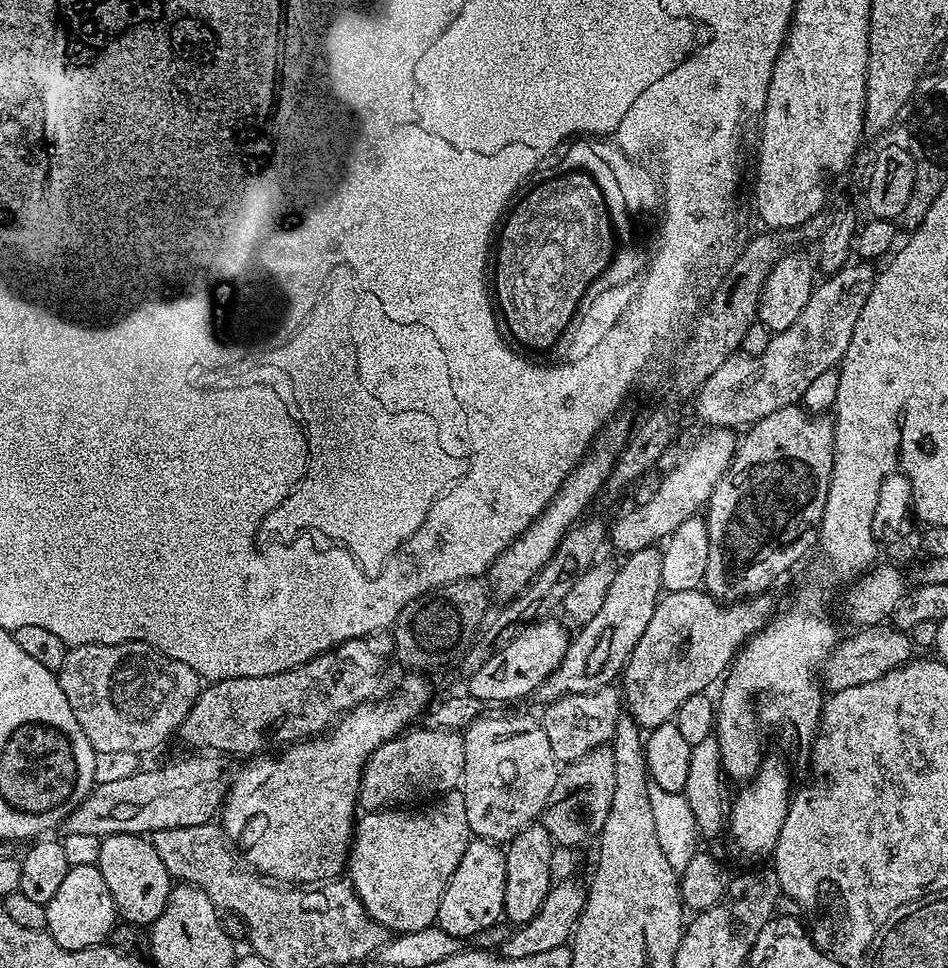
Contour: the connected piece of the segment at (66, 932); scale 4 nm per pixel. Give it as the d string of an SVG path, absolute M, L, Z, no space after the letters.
M97 865L69 867L62 887L46 906L48 909L47 933L67 952L82 950L103 945L112 935L118 923L118 913L114 906L114 898L110 894L110 886L106 886L106 878L102 878Z

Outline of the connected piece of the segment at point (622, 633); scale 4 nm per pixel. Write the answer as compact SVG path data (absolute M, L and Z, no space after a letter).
M651 546L629 552L623 560L624 565L616 568L616 577L610 584L602 610L598 610L598 614L590 618L590 622L582 625L577 636L575 633L569 639L562 662L538 685L534 693L535 699L551 702L570 694L593 692L613 683L623 673L662 596L664 558L659 547Z

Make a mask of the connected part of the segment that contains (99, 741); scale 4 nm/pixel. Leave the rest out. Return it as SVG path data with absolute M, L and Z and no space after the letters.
M137 640L121 644L83 644L77 648L69 647L66 662L59 670L58 679L62 686L62 694L66 694L66 702L70 702L70 710L74 710L74 718L78 718L78 726L82 726L82 734L86 734L86 738L90 738L90 746L98 754L104 754L104 752L148 752L151 748L158 747L171 732L173 735L179 729L202 689L202 678L193 668L186 666L186 662L178 662L176 657L168 656L165 652L159 652L154 646L143 644Z

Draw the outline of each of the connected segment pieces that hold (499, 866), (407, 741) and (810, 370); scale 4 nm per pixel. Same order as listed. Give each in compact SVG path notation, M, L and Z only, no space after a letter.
M473 838L468 841L466 854L458 862L458 870L450 878L438 902L436 924L446 934L461 938L475 938L480 932L501 923L504 916L504 891L506 890L505 849L499 843Z
M422 728L411 732L385 741L368 760L357 796L357 805L363 811L385 811L418 804L455 791L461 785L465 770L463 735L451 728Z
M868 262L845 264L837 272L824 278L821 284L819 281L813 287L810 298L802 314L798 314L794 326L775 333L764 352L758 355L737 352L726 358L726 362L722 362L722 366L718 366L718 370L714 370L710 378L706 378L706 382L694 395L696 412L705 420L705 425L736 430L739 429L738 426L744 428L756 423L775 410L797 405L803 399L806 387L810 386L819 374L839 365L845 356L846 346L850 346L850 334L854 334L854 322L858 322L858 314L862 314L862 306L866 306L866 298L870 298L870 290L878 275L877 269L872 268L875 267Z

